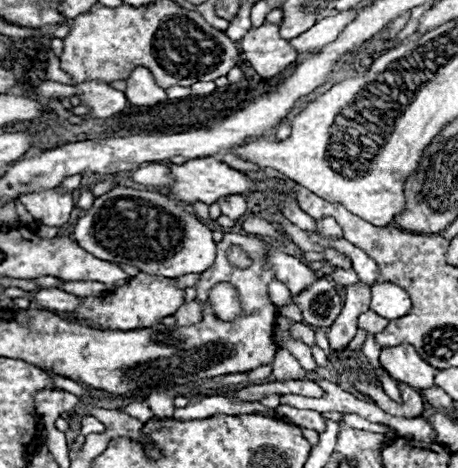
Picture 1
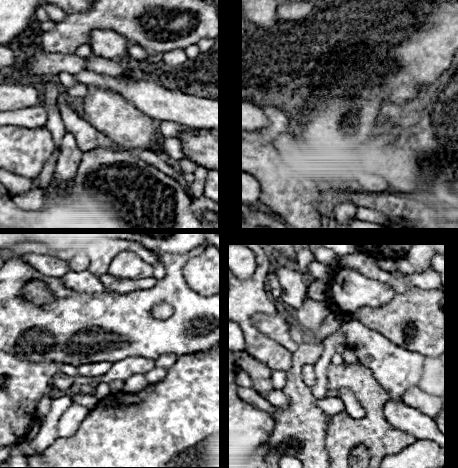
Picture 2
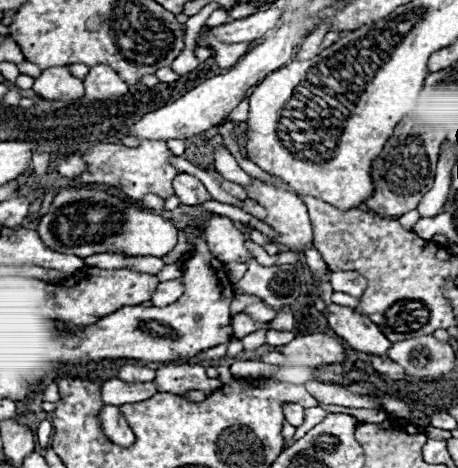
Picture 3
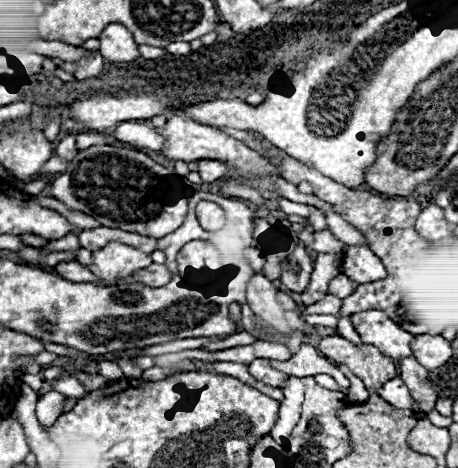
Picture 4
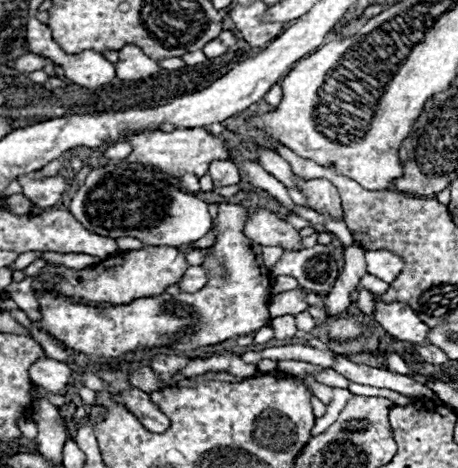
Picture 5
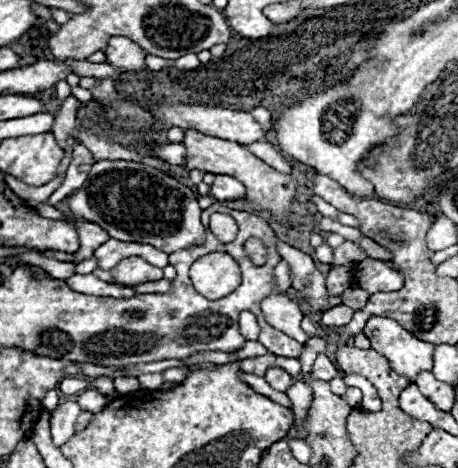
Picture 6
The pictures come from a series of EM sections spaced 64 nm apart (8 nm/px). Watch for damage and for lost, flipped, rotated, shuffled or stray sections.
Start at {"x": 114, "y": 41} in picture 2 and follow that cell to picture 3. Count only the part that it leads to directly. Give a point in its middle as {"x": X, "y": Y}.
{"x": 102, "y": 84}

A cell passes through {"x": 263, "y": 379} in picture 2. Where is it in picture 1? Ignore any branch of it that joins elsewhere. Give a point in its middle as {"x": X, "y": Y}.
{"x": 306, "y": 419}

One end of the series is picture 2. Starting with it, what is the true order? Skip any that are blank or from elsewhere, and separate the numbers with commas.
2, 6, 4, 1, 5, 3

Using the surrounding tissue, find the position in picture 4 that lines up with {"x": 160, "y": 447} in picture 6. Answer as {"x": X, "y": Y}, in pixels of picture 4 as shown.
{"x": 144, "y": 434}

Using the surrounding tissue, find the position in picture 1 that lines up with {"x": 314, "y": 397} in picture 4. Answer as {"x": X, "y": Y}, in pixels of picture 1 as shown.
{"x": 343, "y": 434}

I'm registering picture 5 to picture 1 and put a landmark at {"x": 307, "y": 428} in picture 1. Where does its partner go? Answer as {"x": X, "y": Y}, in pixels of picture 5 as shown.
{"x": 309, "y": 392}

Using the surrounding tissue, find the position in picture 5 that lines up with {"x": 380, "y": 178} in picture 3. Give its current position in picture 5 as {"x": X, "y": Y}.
{"x": 413, "y": 161}

